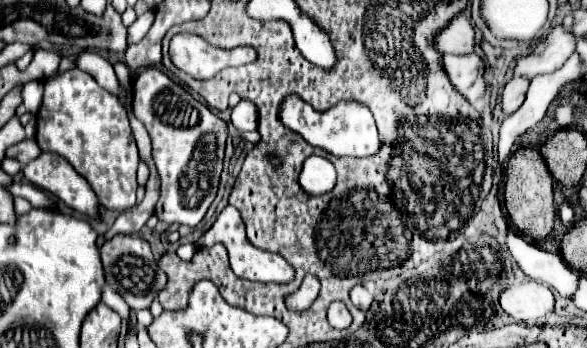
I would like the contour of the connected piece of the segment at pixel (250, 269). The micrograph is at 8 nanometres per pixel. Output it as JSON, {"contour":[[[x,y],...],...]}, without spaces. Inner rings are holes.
{"contour":[[[225,206],[223,212],[217,216],[215,224],[203,234],[197,244],[199,246],[213,246],[215,242],[225,244],[227,248],[229,262],[233,272],[239,278],[247,278],[253,282],[275,282],[275,284],[289,284],[293,282],[293,266],[287,264],[287,260],[283,260],[283,256],[275,254],[275,252],[267,252],[267,250],[259,250],[255,248],[247,239],[245,224],[242,217],[239,216],[239,210],[233,206]]]}

